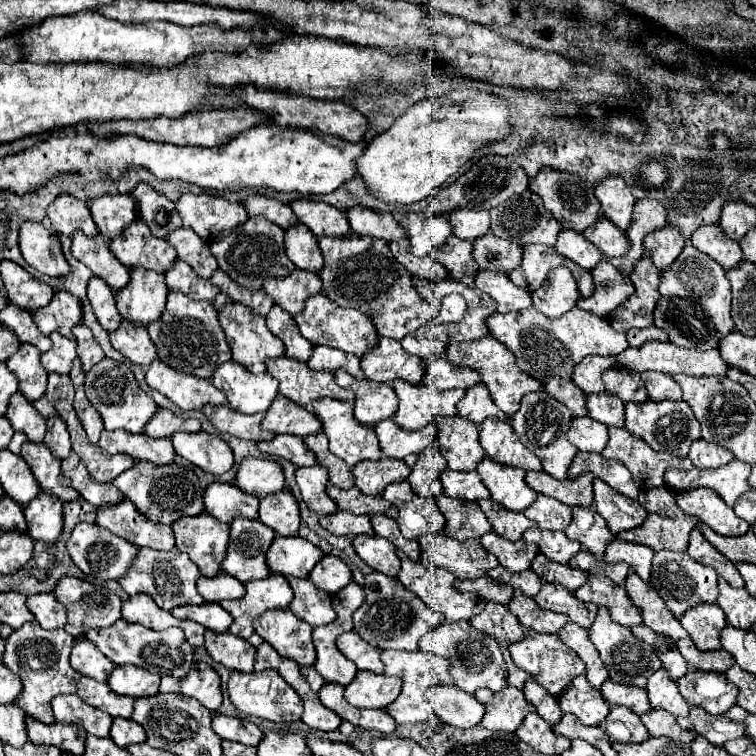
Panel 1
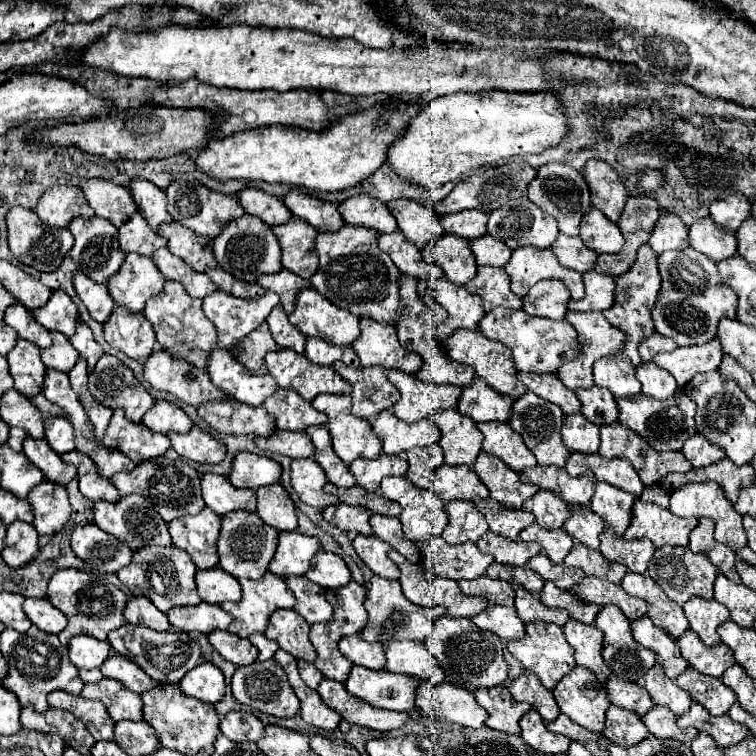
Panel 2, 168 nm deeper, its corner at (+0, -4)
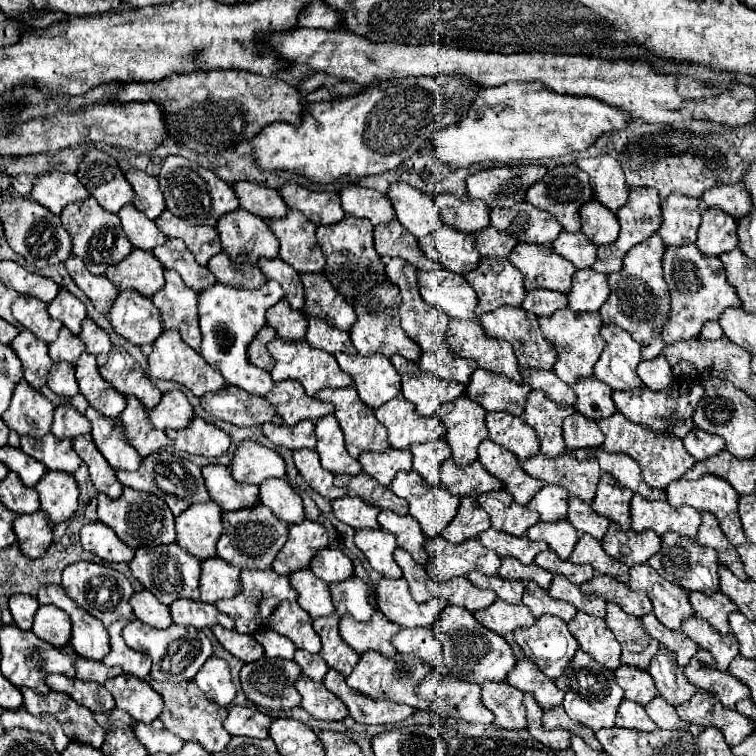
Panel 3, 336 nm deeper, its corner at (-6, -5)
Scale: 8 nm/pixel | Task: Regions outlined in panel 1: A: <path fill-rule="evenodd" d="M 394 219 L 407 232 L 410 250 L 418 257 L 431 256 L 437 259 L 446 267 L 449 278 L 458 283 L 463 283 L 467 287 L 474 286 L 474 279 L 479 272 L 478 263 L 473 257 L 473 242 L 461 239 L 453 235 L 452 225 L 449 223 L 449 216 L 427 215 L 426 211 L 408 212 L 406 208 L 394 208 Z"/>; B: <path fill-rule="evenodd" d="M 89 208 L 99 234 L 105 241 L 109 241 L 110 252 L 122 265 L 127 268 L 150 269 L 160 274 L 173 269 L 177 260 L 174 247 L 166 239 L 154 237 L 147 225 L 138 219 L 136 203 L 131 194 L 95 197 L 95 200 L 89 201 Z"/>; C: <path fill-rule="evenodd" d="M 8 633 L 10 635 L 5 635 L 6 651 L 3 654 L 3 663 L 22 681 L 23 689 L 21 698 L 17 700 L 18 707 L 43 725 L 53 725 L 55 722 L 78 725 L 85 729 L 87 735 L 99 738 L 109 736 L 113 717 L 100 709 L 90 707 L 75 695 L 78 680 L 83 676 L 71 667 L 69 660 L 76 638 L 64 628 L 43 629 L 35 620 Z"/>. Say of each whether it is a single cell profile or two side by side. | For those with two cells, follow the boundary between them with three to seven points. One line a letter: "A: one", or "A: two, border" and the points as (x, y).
A: two, border (452, 235), (444, 244), (439, 245), (431, 255)
B: two, border (137, 219), (123, 231), (109, 242)
C: two, border (74, 694), (61, 693), (50, 702), (52, 716), (55, 721)

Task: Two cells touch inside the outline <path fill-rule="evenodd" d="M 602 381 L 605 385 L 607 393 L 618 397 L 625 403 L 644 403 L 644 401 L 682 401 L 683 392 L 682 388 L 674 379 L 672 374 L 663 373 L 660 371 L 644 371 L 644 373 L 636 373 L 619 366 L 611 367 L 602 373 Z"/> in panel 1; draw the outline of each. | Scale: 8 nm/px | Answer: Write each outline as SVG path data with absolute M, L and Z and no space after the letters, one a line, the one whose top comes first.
M619 366L611 367L602 373L602 381L607 393L618 397L625 403L644 403L648 400L646 384L636 371L630 371Z
M644 371L641 373L643 384L646 384L648 400L650 401L682 401L682 388L674 379L672 374L660 371Z

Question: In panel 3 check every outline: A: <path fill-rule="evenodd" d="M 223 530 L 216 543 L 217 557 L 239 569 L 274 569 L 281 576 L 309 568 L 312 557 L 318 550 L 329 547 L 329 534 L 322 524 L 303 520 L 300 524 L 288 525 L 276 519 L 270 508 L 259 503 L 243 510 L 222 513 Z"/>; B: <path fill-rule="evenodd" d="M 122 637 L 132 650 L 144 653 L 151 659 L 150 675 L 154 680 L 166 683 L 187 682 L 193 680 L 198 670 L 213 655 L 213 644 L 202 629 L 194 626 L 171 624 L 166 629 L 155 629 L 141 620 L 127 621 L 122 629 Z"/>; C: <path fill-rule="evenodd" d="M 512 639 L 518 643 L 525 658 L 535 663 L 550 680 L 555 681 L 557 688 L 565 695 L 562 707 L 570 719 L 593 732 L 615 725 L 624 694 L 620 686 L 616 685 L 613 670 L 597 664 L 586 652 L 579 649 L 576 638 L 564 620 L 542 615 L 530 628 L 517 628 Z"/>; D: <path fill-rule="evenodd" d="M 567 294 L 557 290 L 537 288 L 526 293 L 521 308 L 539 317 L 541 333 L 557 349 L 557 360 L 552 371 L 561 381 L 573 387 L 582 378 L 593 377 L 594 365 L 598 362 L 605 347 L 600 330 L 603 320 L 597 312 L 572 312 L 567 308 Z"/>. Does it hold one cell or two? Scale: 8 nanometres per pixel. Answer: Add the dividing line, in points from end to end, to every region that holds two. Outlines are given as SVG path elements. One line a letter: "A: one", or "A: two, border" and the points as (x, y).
A: two, border (289, 525), (285, 542), (272, 560), (271, 566)
B: one
C: two, border (579, 649), (571, 657), (564, 671), (554, 680)
D: two, border (566, 307), (564, 306), (556, 309), (551, 314), (539, 317)

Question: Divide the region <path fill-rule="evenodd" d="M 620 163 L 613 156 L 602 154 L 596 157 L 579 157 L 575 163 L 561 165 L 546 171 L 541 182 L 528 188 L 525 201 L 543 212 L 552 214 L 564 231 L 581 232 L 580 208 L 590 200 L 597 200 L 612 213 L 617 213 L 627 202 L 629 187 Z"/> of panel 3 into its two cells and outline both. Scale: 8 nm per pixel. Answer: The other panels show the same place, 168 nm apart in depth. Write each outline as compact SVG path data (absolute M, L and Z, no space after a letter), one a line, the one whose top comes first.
M602 154L596 157L579 157L575 166L588 174L593 197L606 206L612 213L617 213L627 202L629 187L620 163L613 156Z
M575 163L547 169L542 181L530 186L525 197L525 201L530 202L534 207L552 214L562 225L562 229L570 233L581 232L580 208L593 199L589 176L575 166Z

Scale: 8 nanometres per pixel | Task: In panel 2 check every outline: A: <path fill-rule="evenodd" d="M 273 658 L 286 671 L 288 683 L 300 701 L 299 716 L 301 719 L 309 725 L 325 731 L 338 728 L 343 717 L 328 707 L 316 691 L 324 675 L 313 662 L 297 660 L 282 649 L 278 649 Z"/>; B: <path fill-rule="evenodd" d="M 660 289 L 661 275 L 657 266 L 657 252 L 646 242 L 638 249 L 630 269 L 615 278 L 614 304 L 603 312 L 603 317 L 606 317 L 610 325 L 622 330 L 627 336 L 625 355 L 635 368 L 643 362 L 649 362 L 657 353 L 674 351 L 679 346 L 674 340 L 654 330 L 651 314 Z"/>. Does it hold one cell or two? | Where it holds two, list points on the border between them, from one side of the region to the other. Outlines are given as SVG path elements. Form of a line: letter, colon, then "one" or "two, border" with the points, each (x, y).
A: two, border (297, 660), (296, 665), (301, 678), (308, 686), (315, 690)
B: two, border (655, 332), (638, 346), (638, 352), (643, 361)

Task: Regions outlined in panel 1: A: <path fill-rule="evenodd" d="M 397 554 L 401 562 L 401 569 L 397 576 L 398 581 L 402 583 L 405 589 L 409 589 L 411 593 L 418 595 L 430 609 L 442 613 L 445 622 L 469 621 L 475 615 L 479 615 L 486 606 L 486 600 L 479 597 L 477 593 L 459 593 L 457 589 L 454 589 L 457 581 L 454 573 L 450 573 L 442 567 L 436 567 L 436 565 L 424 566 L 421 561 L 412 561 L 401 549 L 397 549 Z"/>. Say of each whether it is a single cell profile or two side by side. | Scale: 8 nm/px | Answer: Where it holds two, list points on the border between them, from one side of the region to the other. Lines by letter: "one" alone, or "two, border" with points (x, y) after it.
A: one

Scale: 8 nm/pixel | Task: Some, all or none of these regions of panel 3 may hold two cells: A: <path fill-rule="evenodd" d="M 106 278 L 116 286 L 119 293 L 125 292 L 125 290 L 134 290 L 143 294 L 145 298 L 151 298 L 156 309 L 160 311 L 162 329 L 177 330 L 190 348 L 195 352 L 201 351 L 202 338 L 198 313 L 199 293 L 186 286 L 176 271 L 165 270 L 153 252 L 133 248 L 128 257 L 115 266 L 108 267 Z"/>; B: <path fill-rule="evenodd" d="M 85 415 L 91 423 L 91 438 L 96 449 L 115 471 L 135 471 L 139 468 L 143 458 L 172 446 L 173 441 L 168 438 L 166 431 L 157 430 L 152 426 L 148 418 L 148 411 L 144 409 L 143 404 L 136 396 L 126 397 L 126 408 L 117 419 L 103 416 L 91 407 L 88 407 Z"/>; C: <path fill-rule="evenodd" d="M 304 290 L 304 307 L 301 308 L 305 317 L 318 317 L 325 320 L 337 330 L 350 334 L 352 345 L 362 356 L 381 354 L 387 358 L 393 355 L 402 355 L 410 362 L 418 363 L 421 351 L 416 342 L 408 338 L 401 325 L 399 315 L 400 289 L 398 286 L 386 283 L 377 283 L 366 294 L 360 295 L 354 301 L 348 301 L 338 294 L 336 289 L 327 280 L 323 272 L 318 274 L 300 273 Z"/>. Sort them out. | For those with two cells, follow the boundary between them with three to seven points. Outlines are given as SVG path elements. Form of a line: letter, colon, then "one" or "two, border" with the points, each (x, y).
A: two, border (165, 270), (163, 272), (164, 282), (151, 296), (151, 299)
B: two, border (118, 417), (127, 441), (142, 458)
C: two, border (352, 302), (356, 319), (349, 329), (349, 333)

